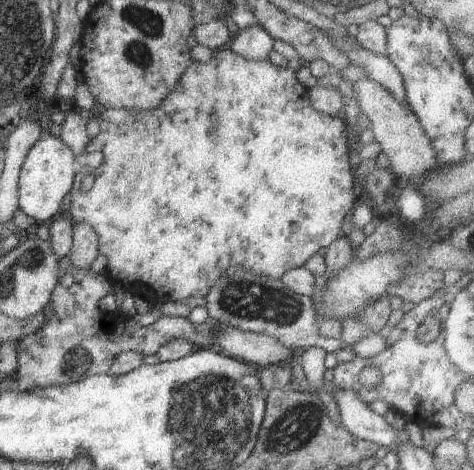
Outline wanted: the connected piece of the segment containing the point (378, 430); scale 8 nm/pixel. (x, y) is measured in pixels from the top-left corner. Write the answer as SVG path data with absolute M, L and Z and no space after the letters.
M336 387L334 400L343 428L354 438L374 442L380 448L385 446L389 450L402 442L411 442L406 425L402 430L392 430L392 426L386 424L383 416L378 415L377 410L372 412L367 404L362 404L358 394L354 394L352 390Z

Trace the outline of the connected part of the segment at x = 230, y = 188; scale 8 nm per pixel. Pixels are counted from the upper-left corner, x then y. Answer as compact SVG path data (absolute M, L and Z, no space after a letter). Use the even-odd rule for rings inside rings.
M225 47L215 50L212 60L206 64L194 62L182 74L176 88L168 94L158 110L97 110L93 117L100 128L88 142L85 153L102 152L102 164L99 168L82 165L78 169L70 190L72 206L69 214L74 223L86 222L96 232L98 253L108 259L105 274L113 285L118 284L132 296L139 294L151 303L190 297L205 298L212 284L228 266L246 268L268 278L280 279L286 272L304 266L320 248L327 248L338 240L338 236L343 236L342 222L353 211L356 198L353 190L355 161L348 126L341 115L324 116L316 112L308 102L309 89L300 84L296 75L292 69L277 68L269 61L244 60ZM87 176L92 176L94 183L89 191L83 191L82 183Z

